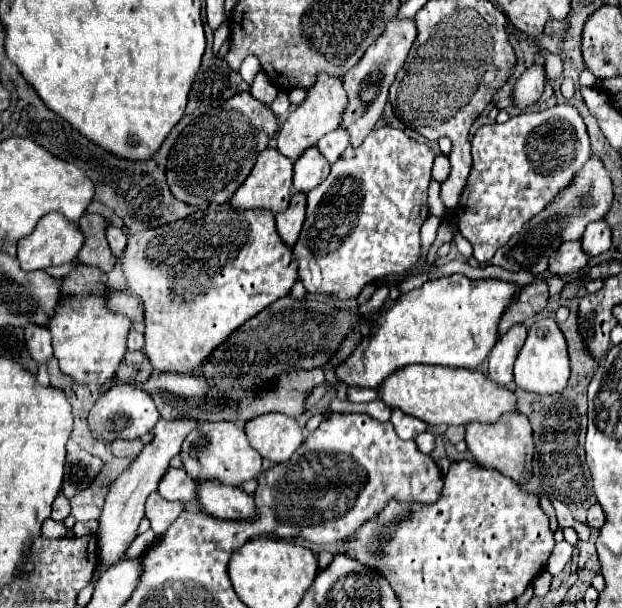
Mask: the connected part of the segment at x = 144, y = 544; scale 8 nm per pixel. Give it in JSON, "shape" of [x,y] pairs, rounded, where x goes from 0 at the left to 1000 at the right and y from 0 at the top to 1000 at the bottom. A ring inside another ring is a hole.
{"shape":[[[235,872],[232,878],[222,878],[222,885],[212,891],[212,898],[206,901],[206,908],[203,908],[199,918],[219,918],[219,914],[225,914],[228,908],[235,908],[244,898],[244,891],[248,891],[248,875],[244,872]]]}

